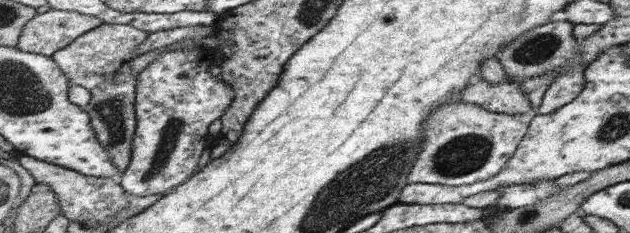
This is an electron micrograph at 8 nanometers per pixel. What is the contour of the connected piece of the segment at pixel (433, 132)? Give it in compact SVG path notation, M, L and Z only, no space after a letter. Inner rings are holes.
M452 102L444 104L430 114L430 118L422 124L422 150L414 160L410 170L411 183L440 183L440 185L461 186L486 180L502 170L506 162L517 153L522 138L529 131L530 122L533 121L531 113L508 114L506 112L493 112L471 103Z

